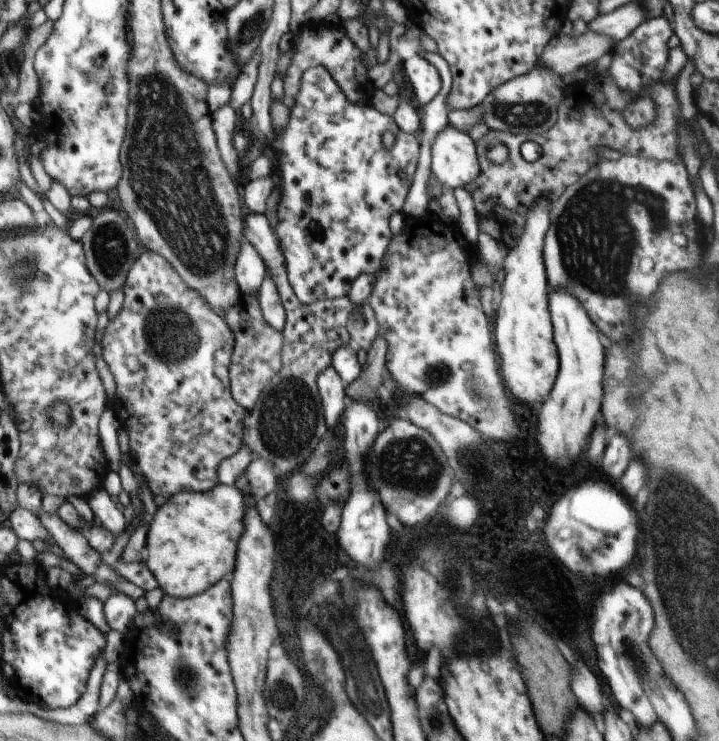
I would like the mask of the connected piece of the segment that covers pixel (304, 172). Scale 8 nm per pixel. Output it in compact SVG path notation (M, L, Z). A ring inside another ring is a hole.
M315 66L306 70L302 75L301 85L298 87L298 94L293 98L293 106L289 108L287 123L279 132L273 131L273 138L268 145L266 154L273 161L272 175L273 179L279 183L279 201L276 204L276 218L277 222L274 228L274 235L278 241L280 252L283 256L284 268L286 272L287 284L293 290L293 296L301 302L301 304L311 304L319 300L332 300L333 298L340 298L341 296L348 295L349 286L351 282L359 276L359 274L376 274L381 267L381 258L385 254L387 242L389 242L389 216L393 212L397 212L403 204L405 196L411 186L411 180L414 178L415 166L418 166L419 144L417 138L412 134L405 134L401 132L393 118L385 114L380 114L374 107L368 105L354 104L347 101L346 95L343 90L335 83L333 76L329 70L325 70L323 66ZM388 134L394 138L391 147L384 147L382 136Z

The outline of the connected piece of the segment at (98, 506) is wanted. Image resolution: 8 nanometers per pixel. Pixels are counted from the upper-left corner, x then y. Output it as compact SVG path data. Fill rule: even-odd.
M97 488L87 500L94 512L94 525L105 525L116 536L129 528L125 514L117 508L115 498L109 496L105 488Z

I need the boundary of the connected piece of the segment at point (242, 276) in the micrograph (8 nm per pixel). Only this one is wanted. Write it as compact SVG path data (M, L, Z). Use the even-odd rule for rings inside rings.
M243 242L239 248L239 254L235 258L234 265L235 282L239 290L249 296L258 296L258 290L265 275L265 268L257 252L247 242Z

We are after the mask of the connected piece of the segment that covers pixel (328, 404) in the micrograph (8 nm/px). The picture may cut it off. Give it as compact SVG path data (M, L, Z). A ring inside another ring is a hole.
M329 366L317 374L315 386L317 386L317 392L319 392L319 402L321 402L323 410L325 428L327 428L327 426L329 426L329 428L342 426L344 386L341 382L341 378L339 378L333 368Z

